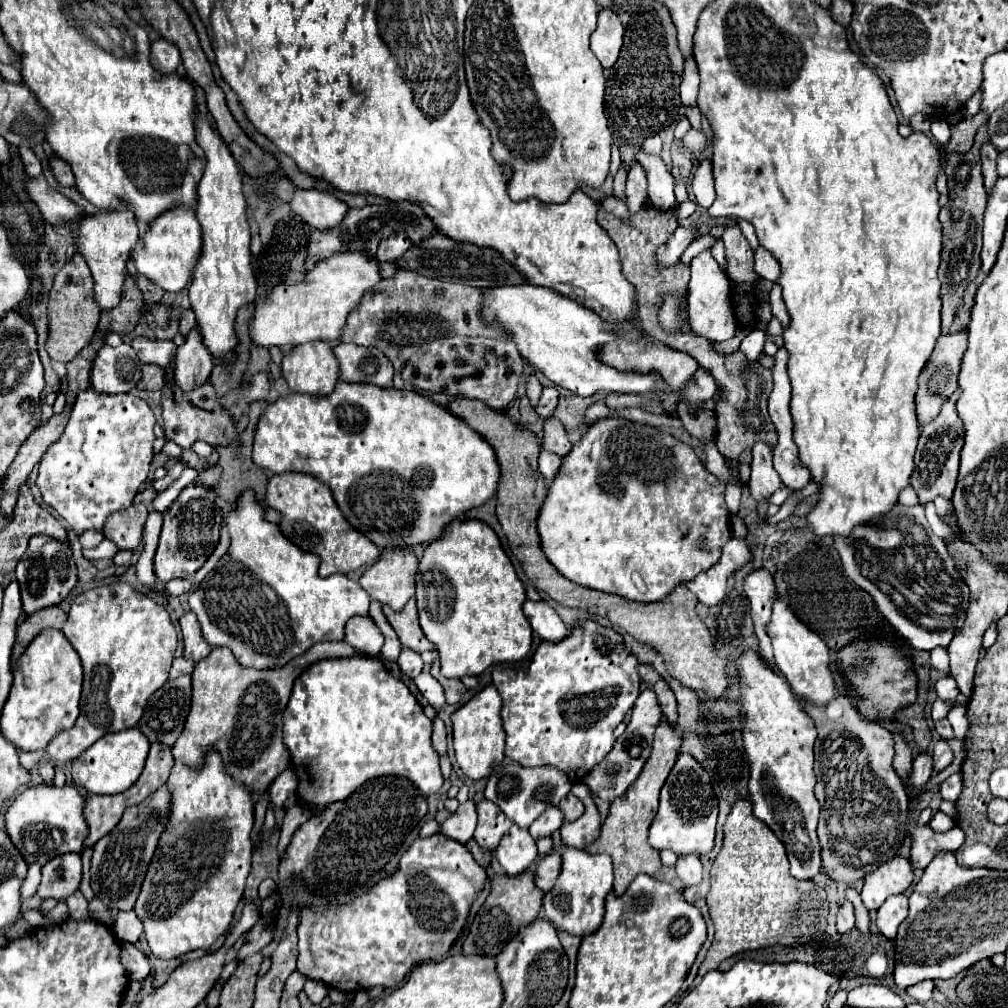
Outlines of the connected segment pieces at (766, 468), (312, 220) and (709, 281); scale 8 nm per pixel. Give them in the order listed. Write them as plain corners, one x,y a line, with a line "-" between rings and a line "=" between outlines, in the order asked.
756,443
752,449
752,475
748,481
750,495
756,503
768,501
770,495
784,487
780,475
772,467
772,449
766,443
=
298,189
294,193
294,199
290,201
290,207
308,225
320,231
334,229
336,225
340,225
350,209
344,201
336,199
334,195
316,189
306,189
306,191
=
702,251
692,259
688,287
688,317
692,331
714,343
732,339
736,335
736,317
730,305
730,283
710,251

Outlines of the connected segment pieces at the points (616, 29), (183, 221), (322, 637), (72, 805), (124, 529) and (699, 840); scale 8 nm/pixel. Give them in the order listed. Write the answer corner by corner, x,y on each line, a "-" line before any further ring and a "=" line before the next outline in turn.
600,9
598,13
598,27
590,37
590,47
600,59
602,67
612,67
618,59
620,47
622,47
624,27
614,11
=
182,207
168,211
168,215
160,215
160,219
156,219
152,227
148,227
144,239
138,241
132,259
138,273
146,275
164,291
176,293
190,283
200,253
202,253
202,227
194,211
=
246,489
238,495
236,499
236,505
230,513
224,515
224,525
228,529
228,535
230,535
230,547
226,551
226,555
222,555
216,563
216,567
204,577
204,581
190,593
190,609
196,613
198,617
198,623
200,623
200,629
202,629
202,637
208,641
208,645
212,647
228,647
236,661
242,665
242,667
252,667
252,669
274,669
274,667
284,667
288,661
292,661
294,657
300,657
304,655
304,651
308,651
314,643
318,641
342,641
344,639
344,625
350,617
354,615
366,615
368,613
368,605
370,605
370,597
362,591
362,587
354,581
350,581
346,575
330,575
326,579
322,579
318,575
318,563
320,563
320,557
318,555
312,555
312,553
306,553
306,551
300,551
296,545
292,545
280,531
280,527
276,523
270,523
266,521
266,515
264,515
264,507
258,503
256,499
256,493
252,489
=
38,785
30,787
16,797
6,811
6,825
12,843
24,855
26,863
46,865
50,859
62,853
80,853
88,837
88,823
84,819
86,797
78,793
74,785
54,787
=
132,505
128,511
118,511
104,525
104,535
120,549
136,549
142,541
144,523
148,517
146,505
=
678,755
662,791
660,807
650,825
650,845
656,851
670,849
676,855
704,855
714,847
714,829
718,817
718,799
710,787
710,777
692,755

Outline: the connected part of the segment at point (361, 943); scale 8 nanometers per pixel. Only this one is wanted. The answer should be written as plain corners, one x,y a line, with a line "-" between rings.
440,833
426,839
416,839
402,855
398,871
380,881
376,885
376,891
356,897
342,909
320,913
316,919
310,911
302,913
298,927
298,971
306,977
320,979
328,987
336,987
340,991
362,991
376,985
396,987
412,967
438,961
448,955
450,947
462,933
470,907
482,893
486,881
486,869
474,861
472,853
462,843

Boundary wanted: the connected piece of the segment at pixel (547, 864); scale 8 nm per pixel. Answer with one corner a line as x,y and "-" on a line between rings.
552,853
552,855
546,855
538,867
536,867
536,873
534,873
534,881
536,881
536,887
542,889
542,891
550,891
558,879
562,871
562,859
558,853

